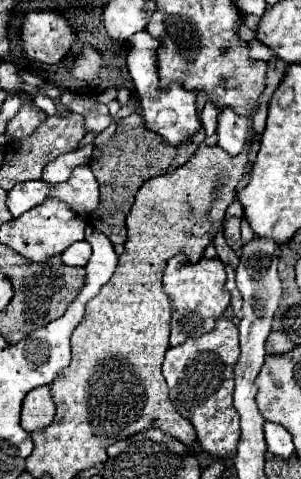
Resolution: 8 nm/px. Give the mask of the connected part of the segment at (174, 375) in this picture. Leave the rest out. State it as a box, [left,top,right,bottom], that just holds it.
[162,318,240,460]

